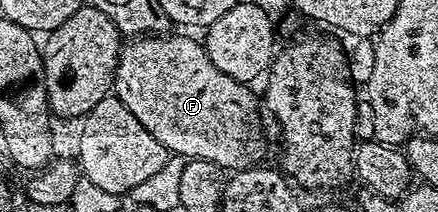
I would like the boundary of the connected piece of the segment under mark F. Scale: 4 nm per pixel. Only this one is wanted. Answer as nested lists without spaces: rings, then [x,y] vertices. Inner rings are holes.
[[[173,34],[130,38],[120,48],[120,59],[111,76],[112,94],[174,156],[209,161],[229,173],[258,166],[265,155],[258,96],[256,99],[246,84],[219,73],[198,40],[196,43],[185,35]]]

